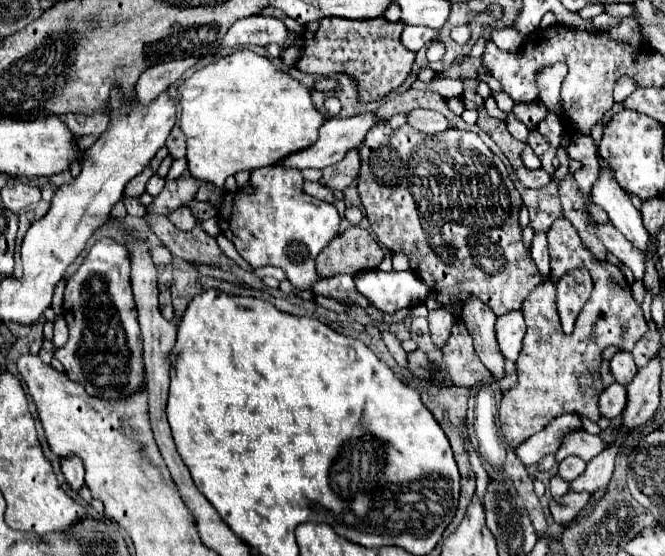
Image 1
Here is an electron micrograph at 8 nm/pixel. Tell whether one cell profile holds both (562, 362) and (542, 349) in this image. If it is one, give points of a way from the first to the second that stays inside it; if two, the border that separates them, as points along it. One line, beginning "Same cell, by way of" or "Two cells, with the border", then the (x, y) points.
Same cell, by way of (558, 366)

